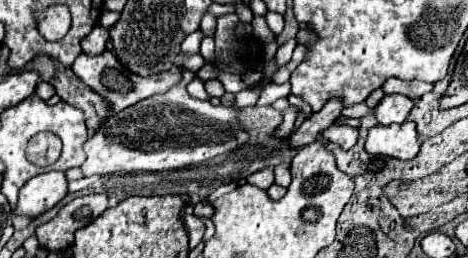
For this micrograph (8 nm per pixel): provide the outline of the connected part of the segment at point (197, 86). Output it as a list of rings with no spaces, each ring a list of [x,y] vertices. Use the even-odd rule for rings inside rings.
[[[195,77],[193,81],[191,81],[187,86],[187,91],[189,95],[193,98],[197,99],[209,99],[209,95],[205,93],[204,82],[199,79],[199,77]]]

